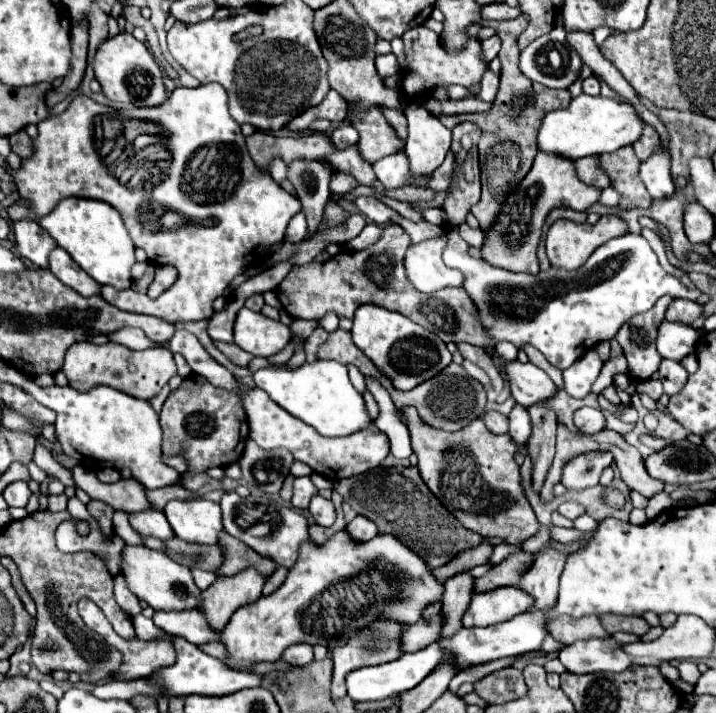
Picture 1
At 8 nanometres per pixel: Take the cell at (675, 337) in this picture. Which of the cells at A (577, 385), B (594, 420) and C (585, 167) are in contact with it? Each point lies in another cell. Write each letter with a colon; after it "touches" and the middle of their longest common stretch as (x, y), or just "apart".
A: apart
B: apart
C: apart

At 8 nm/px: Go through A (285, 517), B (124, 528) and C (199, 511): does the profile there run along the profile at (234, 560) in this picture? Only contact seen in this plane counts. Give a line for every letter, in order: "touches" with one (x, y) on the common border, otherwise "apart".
A: touches (250, 547)
B: apart
C: touches (218, 536)

